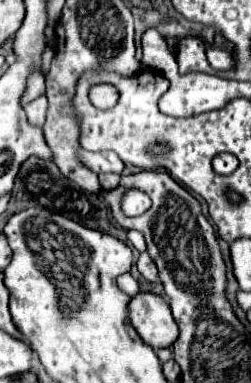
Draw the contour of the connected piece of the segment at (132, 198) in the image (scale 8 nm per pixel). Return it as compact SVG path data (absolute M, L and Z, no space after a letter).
M127 189L121 197L121 209L129 217L145 213L149 209L149 205L151 205L151 199L141 189Z

